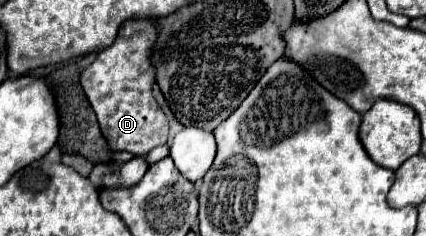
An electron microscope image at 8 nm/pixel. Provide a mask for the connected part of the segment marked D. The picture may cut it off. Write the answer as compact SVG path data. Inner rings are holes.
M128 20L122 24L116 40L112 46L104 48L102 52L98 52L96 60L80 74L80 84L90 100L90 106L96 112L102 136L106 138L108 146L118 152L118 150L126 150L130 154L146 154L152 148L166 144L168 138L168 120L164 116L164 112L160 110L160 106L156 104L154 96L152 96L152 84L154 84L154 66L150 64L150 48L154 44L156 38L156 30L152 20Z

